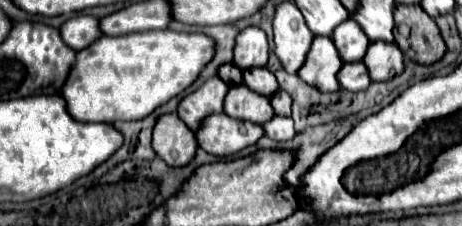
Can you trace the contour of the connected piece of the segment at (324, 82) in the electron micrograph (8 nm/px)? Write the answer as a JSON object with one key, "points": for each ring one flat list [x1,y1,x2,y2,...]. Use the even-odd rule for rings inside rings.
{"points":[[315,36,305,64,297,74,301,80,313,88,319,88,321,92,335,92,341,88,337,82,337,72,341,66,343,60,339,60,333,40,327,36]]}

